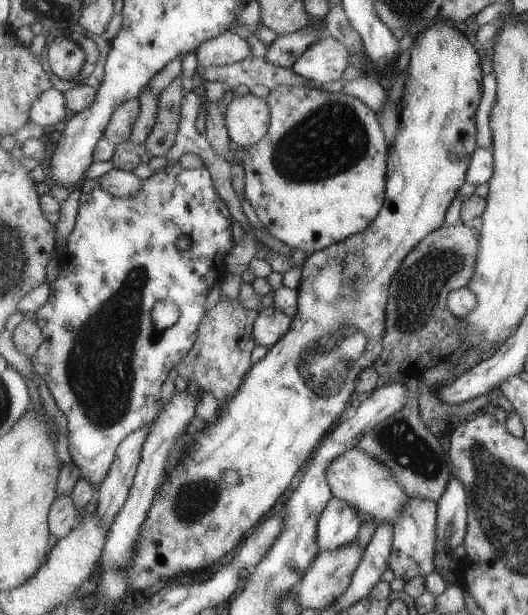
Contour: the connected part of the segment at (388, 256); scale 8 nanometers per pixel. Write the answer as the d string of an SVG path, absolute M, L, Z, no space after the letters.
M445 21L445 24L439 22L427 28L424 34L418 38L418 42L412 44L403 96L400 99L403 110L399 113L396 136L389 149L389 175L387 176L385 207L382 208L374 223L370 224L370 227L363 232L350 236L347 240L334 244L322 252L314 252L307 257L301 267L303 280L299 289L300 300L298 302L300 304L298 304L298 312L294 322L292 322L290 332L270 347L265 357L253 366L249 375L242 382L242 390L238 392L238 396L234 396L234 400L222 403L222 416L218 418L218 422L207 424L203 430L192 431L194 438L196 438L196 444L194 444L194 448L190 448L190 456L186 456L182 460L182 464L178 464L168 474L160 491L158 491L158 498L154 500L154 506L146 518L145 527L142 528L142 536L138 540L138 552L134 552L134 564L130 566L130 589L134 593L144 592L146 588L152 588L154 584L158 584L164 578L182 579L185 578L186 573L191 573L192 576L200 570L214 566L229 552L235 553L240 542L245 542L244 536L248 534L248 530L254 528L262 520L262 516L274 508L274 504L280 500L280 496L286 492L286 488L293 484L294 476L298 474L300 468L305 468L306 460L310 458L312 452L316 451L316 446L320 444L320 441L327 436L327 433L332 429L332 424L335 424L336 420L340 418L343 419L349 413L346 406L348 406L348 402L350 403L352 395L357 392L358 376L361 376L366 368L373 366L374 362L380 358L380 354L384 352L386 310L389 304L390 284L393 283L394 276L402 267L402 262L406 256L409 256L410 252L413 252L414 248L417 248L417 245L426 239L426 236L445 224L444 218L446 218L446 212L448 212L452 200L458 196L458 191L464 186L464 182L467 182L466 172L468 172L472 156L478 148L478 144L476 144L476 134L478 134L476 112L478 112L478 106L482 100L482 78L484 78L482 58L478 54L477 47L466 38L465 34L452 28L448 21Z

